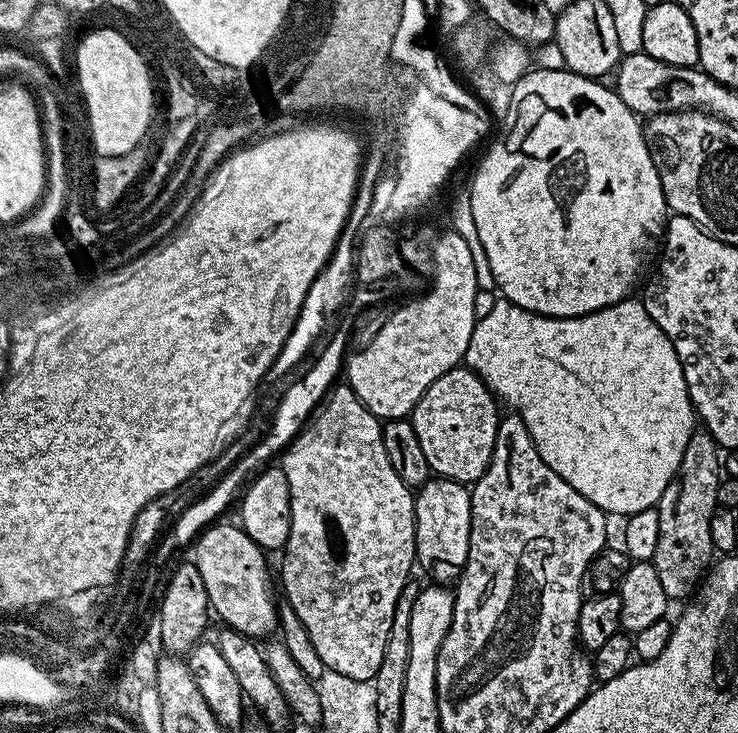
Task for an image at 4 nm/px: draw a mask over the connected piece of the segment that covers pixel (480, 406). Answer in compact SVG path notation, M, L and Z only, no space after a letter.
M460 366L442 374L442 378L435 380L413 406L410 419L418 434L418 442L422 442L422 450L426 450L428 455L429 469L433 473L447 476L449 480L468 482L474 474L484 471L492 456L498 423L498 401L491 394L485 395L481 380L464 380L464 376L465 369Z

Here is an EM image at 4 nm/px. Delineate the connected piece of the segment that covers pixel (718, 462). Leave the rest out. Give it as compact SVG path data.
M706 430L693 431L690 442L686 442L686 454L682 454L682 462L674 478L670 478L670 486L666 486L659 504L655 505L658 514L658 550L654 550L650 563L658 570L658 579L661 580L662 590L666 590L669 601L676 602L684 599L687 601L699 589L713 563L714 549L710 538L710 518L716 513L718 507L716 499L721 479L722 452L716 440Z

